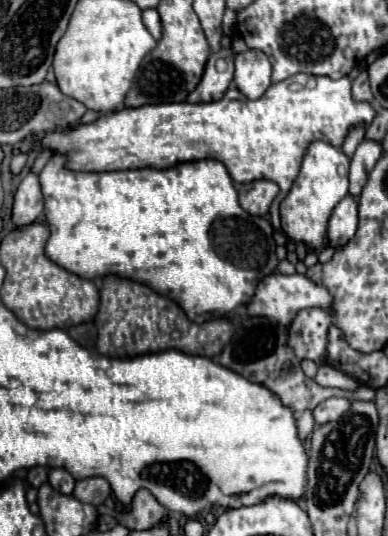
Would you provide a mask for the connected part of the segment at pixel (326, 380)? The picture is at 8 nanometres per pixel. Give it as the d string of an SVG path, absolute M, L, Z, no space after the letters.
M320 364L320 366L318 366L318 372L316 372L314 380L316 380L320 386L344 388L344 390L354 390L354 388L360 386L356 380L352 380L350 376L346 376L344 372L340 372L340 370L336 370L336 368L330 368L328 364Z

